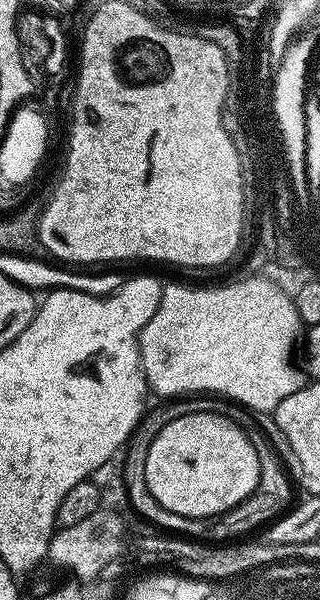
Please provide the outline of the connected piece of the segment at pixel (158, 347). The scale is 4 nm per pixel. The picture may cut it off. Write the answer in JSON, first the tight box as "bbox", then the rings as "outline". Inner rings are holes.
{"bbox":[138,282,304,413],"outline":[[[228,282],[220,287],[185,287],[182,283],[174,283],[171,287],[170,284],[163,286],[162,300],[156,313],[138,334],[138,352],[142,362],[142,371],[146,375],[146,386],[153,394],[155,391],[156,394],[168,395],[167,397],[186,397],[191,393],[213,393],[218,397],[229,397],[234,403],[241,404],[251,412],[272,413],[278,408],[280,401],[284,401],[284,397],[292,397],[292,393],[296,393],[296,389],[300,389],[304,385],[303,368],[299,364],[299,368],[294,364],[294,342],[297,339],[299,342],[300,339],[298,327],[300,328],[300,320],[294,308],[294,301],[283,298],[283,295],[279,294],[275,287],[270,286],[270,283],[251,282],[237,287],[232,287]]]}

